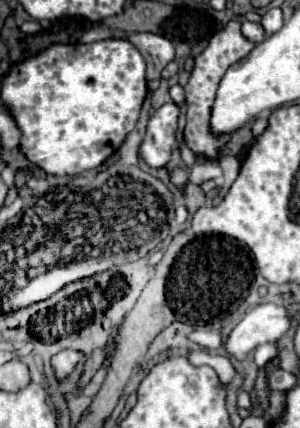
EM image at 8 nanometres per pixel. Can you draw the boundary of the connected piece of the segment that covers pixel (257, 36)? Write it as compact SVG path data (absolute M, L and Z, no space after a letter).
M243 21L241 23L241 33L245 39L253 41L253 43L261 43L265 39L265 33L263 33L263 27L259 23L251 23L251 21Z

